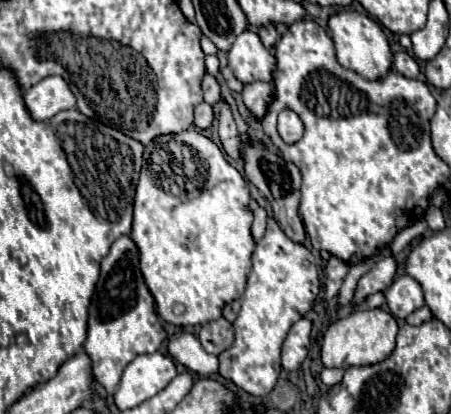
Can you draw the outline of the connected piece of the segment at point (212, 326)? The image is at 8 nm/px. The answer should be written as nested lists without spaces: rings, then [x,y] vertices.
[[[225,318],[207,322],[201,326],[197,338],[209,354],[219,356],[221,352],[233,346],[233,324],[229,324]]]

